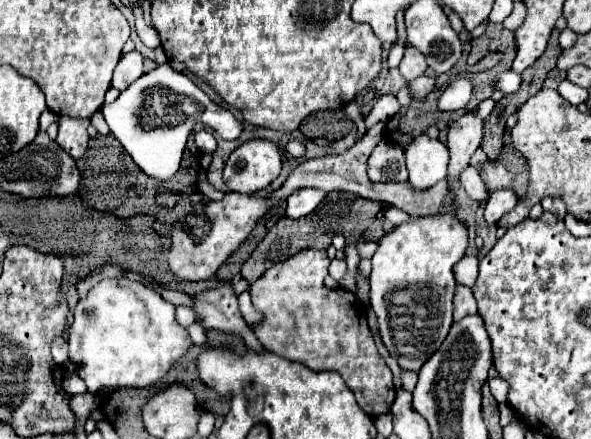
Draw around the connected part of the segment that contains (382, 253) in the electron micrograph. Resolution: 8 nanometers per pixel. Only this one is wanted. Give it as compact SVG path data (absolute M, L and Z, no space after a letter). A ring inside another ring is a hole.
M452 214L434 218L414 218L412 222L400 224L396 230L384 234L378 242L378 250L372 256L372 274L370 274L370 306L378 318L378 330L382 344L388 354L396 358L402 370L418 372L424 362L440 348L450 326L452 326L452 296L456 280L452 274L454 264L464 256L468 246L466 226Z

